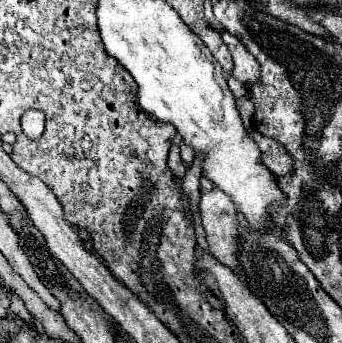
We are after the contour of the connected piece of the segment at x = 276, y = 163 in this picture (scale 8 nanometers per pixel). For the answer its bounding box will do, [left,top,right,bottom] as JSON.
[250,130,294,176]

